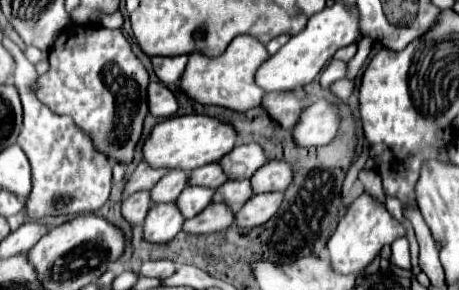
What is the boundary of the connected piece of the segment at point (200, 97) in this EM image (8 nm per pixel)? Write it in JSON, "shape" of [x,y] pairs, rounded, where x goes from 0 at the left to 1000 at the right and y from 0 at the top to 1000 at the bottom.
{"shape":[[[519,121],[497,169],[475,190],[475,197],[449,197],[449,190],[414,190],[410,197],[410,224],[405,245],[397,259],[397,307],[410,334],[418,334],[431,355],[453,355],[453,362],[484,362],[510,383],[536,383],[536,376],[553,376],[571,355],[575,314],[562,307],[558,279],[553,279],[553,252],[562,245],[562,231],[584,203],[584,176],[580,162],[558,141],[558,128],[545,121]]]}

